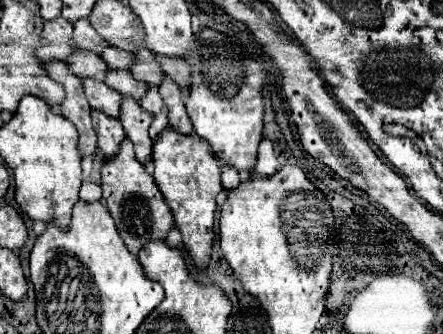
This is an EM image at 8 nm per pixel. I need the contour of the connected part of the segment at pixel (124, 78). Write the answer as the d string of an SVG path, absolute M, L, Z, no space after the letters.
M108 71L104 83L110 89L118 91L120 95L132 97L134 101L140 101L146 95L146 91L148 91L148 85L142 83L142 81L136 81L130 71Z

